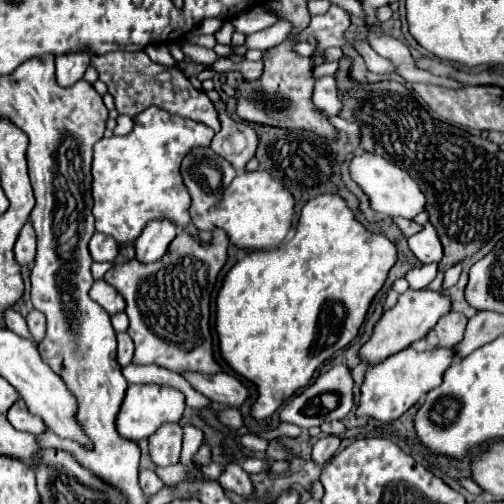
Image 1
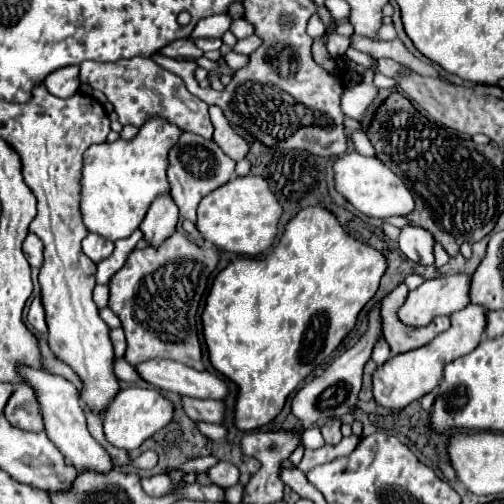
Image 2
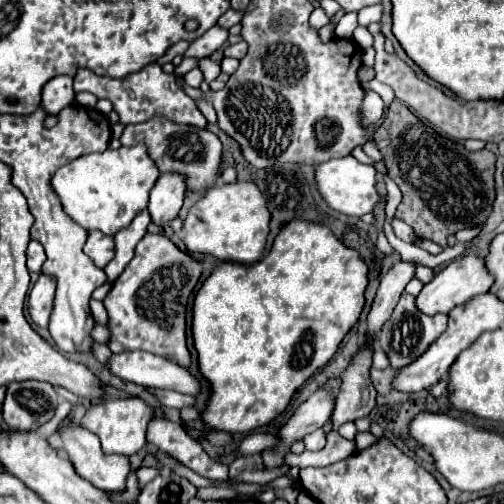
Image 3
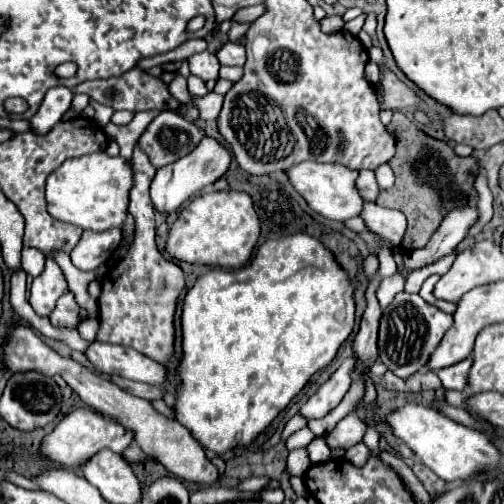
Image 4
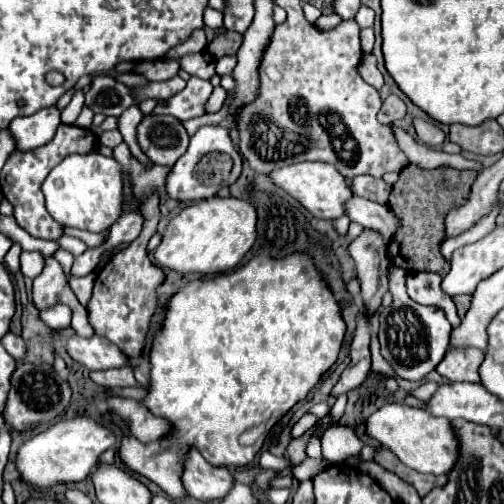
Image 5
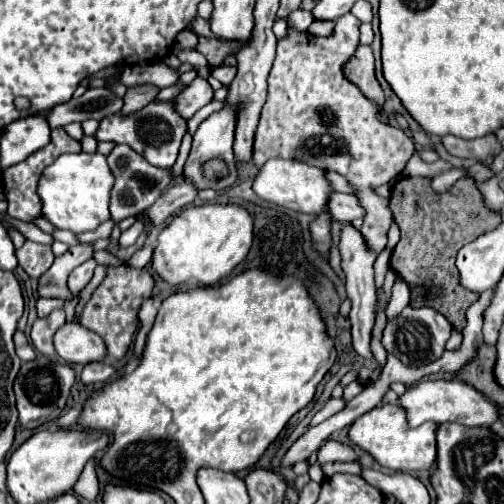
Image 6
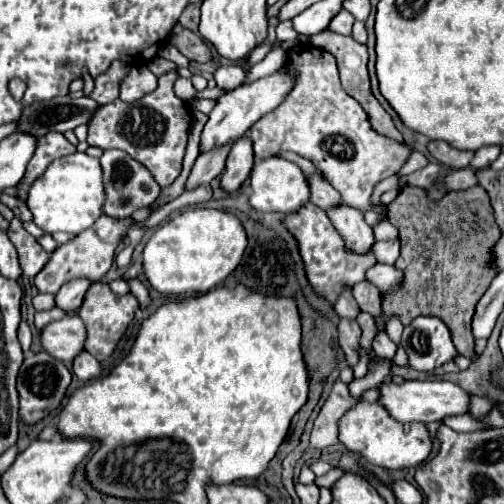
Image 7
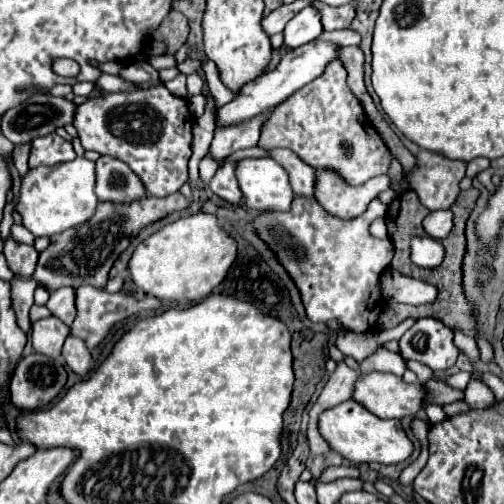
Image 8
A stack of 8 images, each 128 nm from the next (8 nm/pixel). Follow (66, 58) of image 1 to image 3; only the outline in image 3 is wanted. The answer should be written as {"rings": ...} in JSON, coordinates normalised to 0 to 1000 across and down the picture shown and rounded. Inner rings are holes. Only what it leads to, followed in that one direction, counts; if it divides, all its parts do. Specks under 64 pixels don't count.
{"rings":[[[111,151],[111,159],[99,159],[83,179],[83,214],[95,230],[111,230],[119,218],[127,218],[147,198],[143,179],[143,155],[139,151]]]}

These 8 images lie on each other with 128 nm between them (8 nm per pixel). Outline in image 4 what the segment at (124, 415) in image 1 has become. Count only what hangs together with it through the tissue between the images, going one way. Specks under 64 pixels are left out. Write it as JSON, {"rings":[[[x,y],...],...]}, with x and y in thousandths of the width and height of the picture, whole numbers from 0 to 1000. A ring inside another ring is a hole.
{"rings":[[[155,810],[155,813],[139,817],[135,825],[127,825],[127,833],[119,833],[115,845],[83,869],[79,905],[87,905],[91,913],[99,913],[115,925],[159,929],[163,921],[171,921],[175,909],[183,909],[183,901],[190,901],[206,889],[238,901],[242,893],[250,893],[258,885],[262,873],[266,873],[266,861],[258,853],[242,849],[238,841],[230,841],[226,833],[218,833],[214,825],[202,825],[198,817],[187,817],[183,810]]]}

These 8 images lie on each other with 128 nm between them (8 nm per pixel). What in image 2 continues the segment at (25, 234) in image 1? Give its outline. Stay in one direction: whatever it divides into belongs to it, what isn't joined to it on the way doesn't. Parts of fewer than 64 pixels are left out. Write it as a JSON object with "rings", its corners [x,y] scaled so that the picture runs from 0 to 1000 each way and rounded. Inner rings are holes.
{"rings":[[[56,464],[56,476],[48,476],[48,508],[63,532],[83,528],[83,476],[67,464]]]}

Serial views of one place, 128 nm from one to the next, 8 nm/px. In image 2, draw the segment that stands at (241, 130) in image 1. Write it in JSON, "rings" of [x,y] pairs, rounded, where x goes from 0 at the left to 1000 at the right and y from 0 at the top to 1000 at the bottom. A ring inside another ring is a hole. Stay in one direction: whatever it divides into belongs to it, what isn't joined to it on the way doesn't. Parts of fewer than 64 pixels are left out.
{"rings":[[[433,210],[417,214],[417,238],[425,246],[425,278],[437,294],[444,294],[444,302],[452,310],[460,310],[460,317],[480,317],[492,302],[492,282],[484,274],[476,274],[464,254],[452,246],[448,230],[440,226],[440,218]]]}

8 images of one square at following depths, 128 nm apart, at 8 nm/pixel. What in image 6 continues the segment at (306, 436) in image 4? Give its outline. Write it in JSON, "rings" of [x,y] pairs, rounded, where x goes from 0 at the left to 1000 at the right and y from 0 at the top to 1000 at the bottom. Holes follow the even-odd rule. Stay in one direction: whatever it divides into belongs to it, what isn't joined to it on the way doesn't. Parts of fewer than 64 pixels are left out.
{"rings":[[[655,790],[655,794],[647,798],[647,806],[643,806],[635,817],[627,817],[627,825],[619,829],[615,845],[627,845],[627,841],[651,833],[651,829],[663,825],[667,817],[675,817],[683,806],[687,806],[687,794],[683,794],[683,790]]]}

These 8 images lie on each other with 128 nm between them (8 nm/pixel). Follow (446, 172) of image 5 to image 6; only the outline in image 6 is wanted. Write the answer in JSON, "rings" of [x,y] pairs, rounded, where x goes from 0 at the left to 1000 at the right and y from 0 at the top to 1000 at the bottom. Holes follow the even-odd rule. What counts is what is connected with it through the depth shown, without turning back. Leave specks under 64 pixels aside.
{"rings":[[[794,353],[778,369],[774,413],[782,421],[782,440],[798,460],[774,528],[786,548],[810,563],[813,575],[825,567],[857,579],[857,587],[813,595],[813,607],[865,611],[909,659],[917,659],[925,647],[925,615],[948,595],[952,583],[929,579],[913,563],[905,540],[905,500],[921,484],[944,476],[944,468],[956,468],[960,460],[992,448],[992,421],[964,413],[960,389],[948,381],[937,353],[917,353],[881,385],[865,385],[853,373],[853,353]]]}

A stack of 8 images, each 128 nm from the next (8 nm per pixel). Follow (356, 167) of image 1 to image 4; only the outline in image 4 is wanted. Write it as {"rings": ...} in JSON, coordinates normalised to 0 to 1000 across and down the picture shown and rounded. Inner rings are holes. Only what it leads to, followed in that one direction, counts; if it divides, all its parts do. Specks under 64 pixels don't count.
{"rings":[[[595,321],[583,325],[579,333],[567,337],[567,349],[575,357],[575,365],[587,373],[587,381],[595,381],[595,389],[611,401],[611,409],[631,421],[635,429],[651,433],[651,437],[690,437],[714,425],[718,417],[718,393],[706,377],[706,349],[710,341],[690,337],[675,325],[635,325],[635,321]]]}

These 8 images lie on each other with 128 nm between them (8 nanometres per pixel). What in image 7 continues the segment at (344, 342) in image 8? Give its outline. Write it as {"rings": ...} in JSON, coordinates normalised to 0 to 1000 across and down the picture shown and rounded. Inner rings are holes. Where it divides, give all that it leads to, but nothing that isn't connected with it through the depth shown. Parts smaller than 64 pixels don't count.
{"rings":[[[718,687],[710,690],[710,706],[714,706],[714,714],[710,714],[710,722],[702,726],[702,746],[706,746],[706,750],[718,750],[718,746],[726,742],[726,734],[730,734],[726,726],[730,726],[734,706],[730,706],[730,698],[726,698]]]}

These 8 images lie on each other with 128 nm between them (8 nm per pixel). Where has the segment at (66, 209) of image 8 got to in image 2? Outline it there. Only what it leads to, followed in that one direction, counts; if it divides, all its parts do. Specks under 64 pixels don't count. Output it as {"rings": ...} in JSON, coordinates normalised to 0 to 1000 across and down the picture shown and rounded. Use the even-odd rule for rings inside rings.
{"rings":[[[298,234],[266,278],[230,278],[179,290],[163,317],[163,377],[159,421],[175,460],[198,464],[214,476],[254,472],[286,437],[302,397],[313,385],[333,385],[337,365],[329,353],[333,298],[361,266],[353,250],[317,234]]]}

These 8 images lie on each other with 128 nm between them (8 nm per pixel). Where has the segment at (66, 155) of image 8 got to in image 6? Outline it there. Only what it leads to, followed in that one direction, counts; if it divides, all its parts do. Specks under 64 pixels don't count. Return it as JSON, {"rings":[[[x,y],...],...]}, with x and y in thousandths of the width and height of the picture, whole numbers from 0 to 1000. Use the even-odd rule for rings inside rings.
{"rings":[[[111,254],[111,258],[103,258],[103,278],[99,278],[99,286],[91,286],[79,302],[67,302],[63,310],[56,310],[48,321],[40,321],[40,325],[32,325],[32,329],[24,329],[24,333],[16,333],[12,341],[8,341],[8,385],[12,385],[12,393],[16,393],[16,425],[24,429],[24,433],[36,433],[36,437],[48,437],[48,440],[63,440],[71,429],[79,429],[79,397],[75,397],[75,385],[71,385],[71,369],[75,369],[75,357],[79,357],[79,345],[83,345],[83,337],[95,329],[95,325],[103,325],[119,306],[127,306],[127,302],[159,302],[163,294],[159,294],[159,282],[151,282],[147,274],[139,274],[135,266],[131,266],[131,258],[127,254]]]}

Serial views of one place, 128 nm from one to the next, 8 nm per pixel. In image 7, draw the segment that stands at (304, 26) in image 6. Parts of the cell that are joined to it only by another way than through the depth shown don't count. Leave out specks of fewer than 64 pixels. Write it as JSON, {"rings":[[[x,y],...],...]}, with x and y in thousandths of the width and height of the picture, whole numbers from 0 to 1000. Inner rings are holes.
{"rings":[[[567,40],[567,44],[556,44],[552,52],[548,52],[548,79],[591,79],[591,67],[579,60],[579,44],[575,40]]]}

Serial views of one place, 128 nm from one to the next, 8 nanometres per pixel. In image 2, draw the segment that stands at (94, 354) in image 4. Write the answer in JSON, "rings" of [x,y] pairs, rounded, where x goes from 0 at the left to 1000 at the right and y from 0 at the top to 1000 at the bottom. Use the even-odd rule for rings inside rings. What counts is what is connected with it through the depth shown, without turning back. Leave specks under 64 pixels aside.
{"rings":[[[290,714],[286,722],[270,722],[266,734],[306,770],[353,778],[357,786],[440,794],[452,782],[452,766],[437,746],[409,734],[385,734],[345,714]]]}

